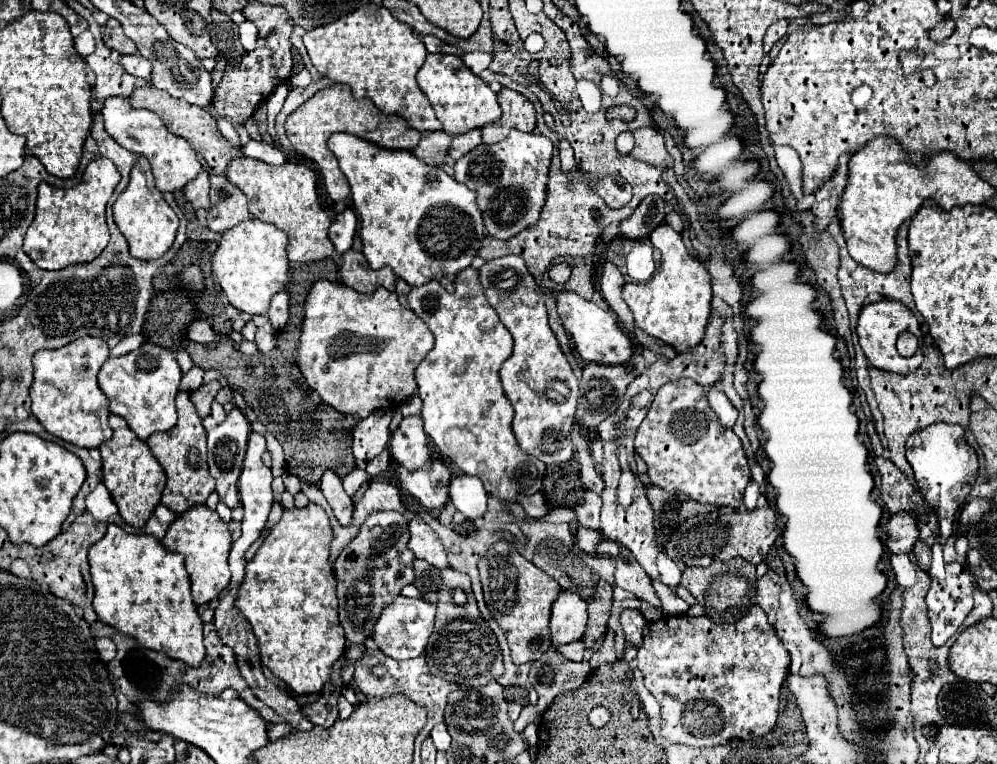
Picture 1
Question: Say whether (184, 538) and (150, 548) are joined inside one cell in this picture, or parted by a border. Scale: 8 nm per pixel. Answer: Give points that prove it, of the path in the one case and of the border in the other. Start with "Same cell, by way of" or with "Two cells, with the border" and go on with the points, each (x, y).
Two cells, with the border (161, 541), (161, 544), (169, 552), (185, 555), (184, 563), (190, 578), (191, 596), (193, 602), (198, 605)

